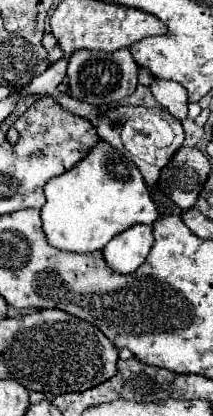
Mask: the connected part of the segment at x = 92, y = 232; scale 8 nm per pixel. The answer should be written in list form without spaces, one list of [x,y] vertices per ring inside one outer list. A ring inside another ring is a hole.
[[[100,141],[88,157],[76,163],[68,173],[52,177],[44,191],[46,205],[42,207],[42,231],[48,243],[60,251],[102,251],[112,237],[128,227],[138,223],[152,225],[160,217],[136,165],[106,141]]]

